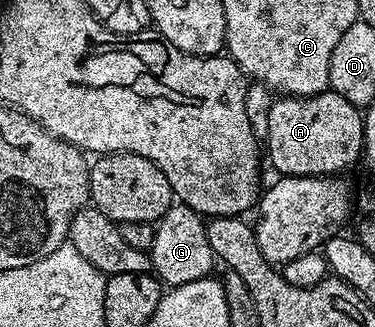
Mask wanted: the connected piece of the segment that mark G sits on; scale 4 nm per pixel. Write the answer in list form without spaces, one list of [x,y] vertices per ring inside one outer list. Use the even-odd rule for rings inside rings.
[[[173,203],[154,225],[154,243],[151,250],[152,270],[165,286],[194,283],[213,276],[212,264],[217,264],[216,252],[210,247],[205,218],[188,205]]]

